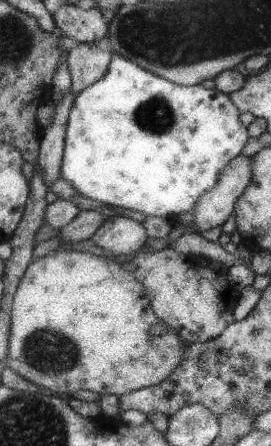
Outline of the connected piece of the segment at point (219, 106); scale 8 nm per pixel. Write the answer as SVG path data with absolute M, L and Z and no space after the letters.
M111 55L111 61L109 61L109 67L107 67L105 75L85 87L85 89L82 89L71 103L65 125L66 131L62 147L61 167L59 167L60 178L65 179L77 191L77 194L81 194L83 197L101 201L107 206L139 211L139 213L144 213L149 217L168 218L170 215L193 211L198 199L203 194L206 194L211 187L218 185L222 171L226 169L231 159L242 153L250 139L247 129L239 123L239 114L238 108L235 107L230 97L215 87L206 89L201 84L180 86L145 71L138 64L131 63L131 60L123 59L121 55Z

